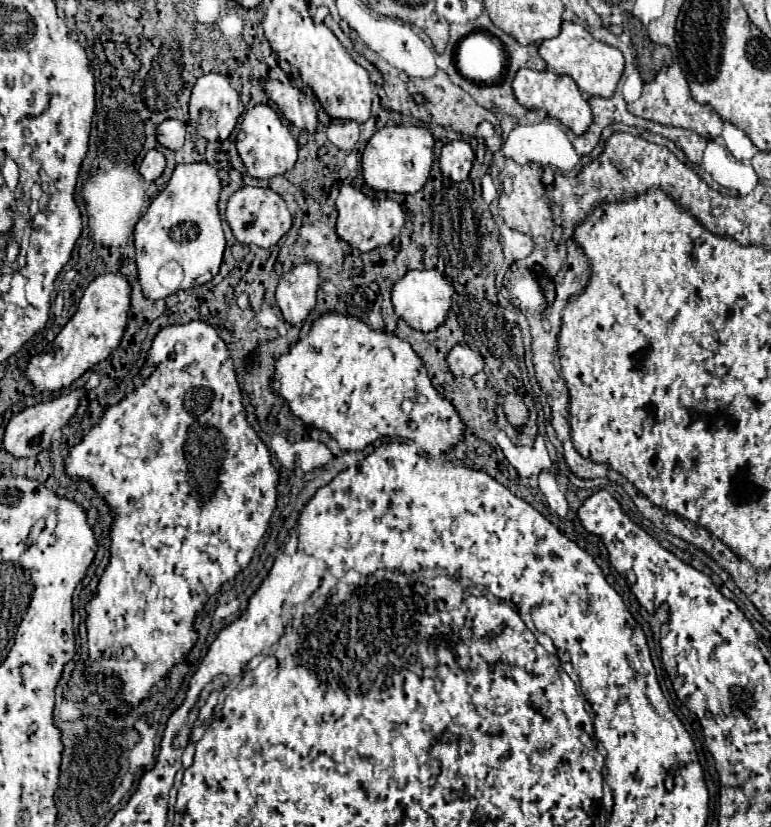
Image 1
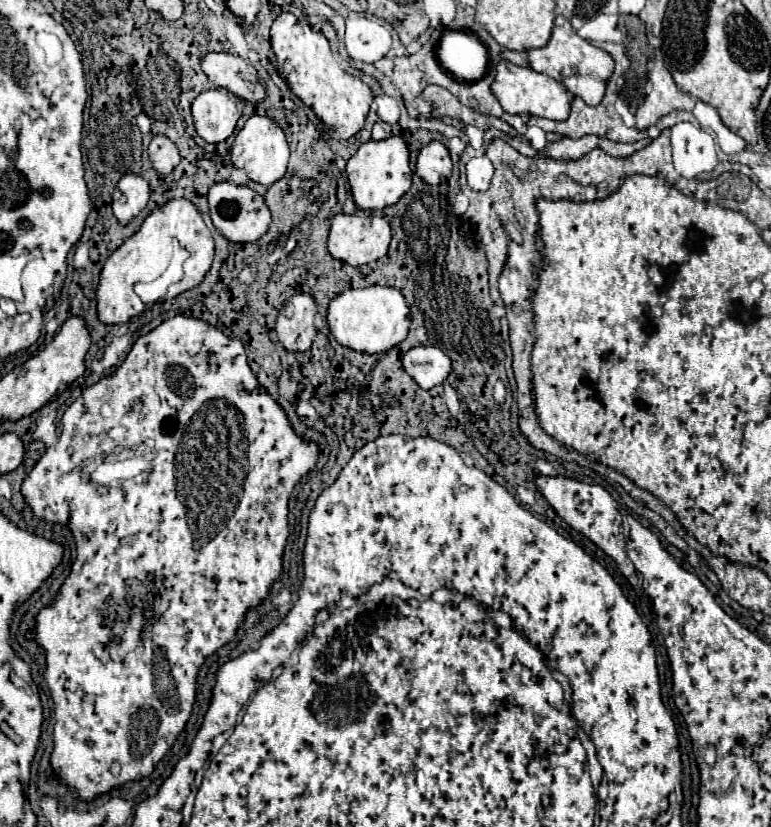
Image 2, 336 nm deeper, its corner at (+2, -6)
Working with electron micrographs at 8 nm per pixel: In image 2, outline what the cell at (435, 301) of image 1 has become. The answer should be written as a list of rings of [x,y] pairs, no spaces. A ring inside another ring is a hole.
[[[369,286],[363,290],[345,290],[337,294],[329,302],[327,322],[331,334],[341,346],[363,354],[377,354],[397,346],[405,340],[411,324],[409,306],[405,298],[399,290],[389,286]]]

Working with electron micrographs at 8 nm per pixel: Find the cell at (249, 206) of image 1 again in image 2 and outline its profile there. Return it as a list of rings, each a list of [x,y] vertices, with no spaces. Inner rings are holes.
[[[219,182],[219,184],[209,188],[207,200],[209,200],[209,214],[213,220],[213,226],[229,242],[235,242],[235,244],[255,242],[267,232],[267,228],[271,224],[271,214],[269,214],[269,208],[265,204],[263,196],[259,196],[257,192],[253,192],[247,186],[237,186],[231,182]]]

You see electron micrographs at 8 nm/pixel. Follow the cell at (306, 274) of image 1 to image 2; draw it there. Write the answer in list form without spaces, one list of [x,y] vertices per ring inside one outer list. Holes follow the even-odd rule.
[[[309,294],[291,296],[279,312],[277,318],[277,338],[289,352],[305,352],[311,348],[311,342],[317,334],[315,330],[315,300]]]

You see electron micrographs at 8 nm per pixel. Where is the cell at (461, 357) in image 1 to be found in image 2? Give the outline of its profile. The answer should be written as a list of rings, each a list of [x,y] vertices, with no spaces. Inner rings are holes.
[[[417,346],[403,356],[403,368],[423,390],[431,390],[449,376],[451,360],[439,348]]]

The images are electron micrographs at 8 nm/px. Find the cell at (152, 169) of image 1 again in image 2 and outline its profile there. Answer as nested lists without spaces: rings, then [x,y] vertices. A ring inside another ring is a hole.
[[[139,174],[123,176],[113,190],[113,202],[111,202],[113,214],[119,220],[119,224],[125,226],[127,222],[131,222],[147,206],[149,194],[151,190],[143,176]]]

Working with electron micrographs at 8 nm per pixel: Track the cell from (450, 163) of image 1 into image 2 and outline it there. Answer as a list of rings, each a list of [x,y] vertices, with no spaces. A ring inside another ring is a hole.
[[[429,142],[419,150],[417,156],[417,174],[427,184],[439,184],[441,180],[447,180],[451,176],[451,158],[449,150],[441,142]]]

